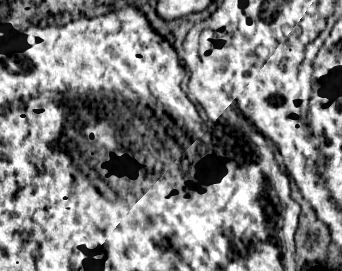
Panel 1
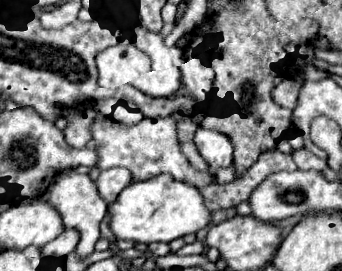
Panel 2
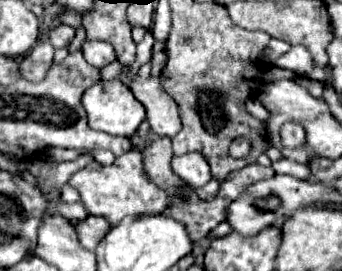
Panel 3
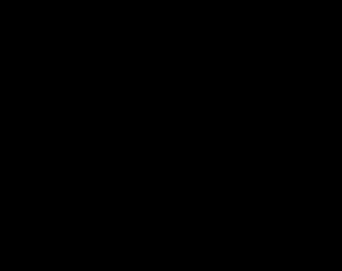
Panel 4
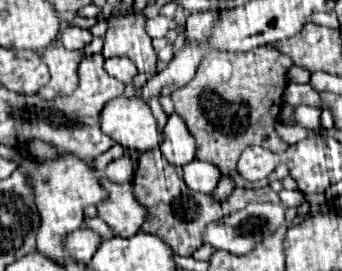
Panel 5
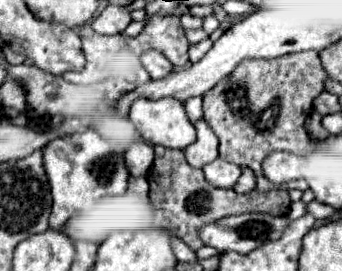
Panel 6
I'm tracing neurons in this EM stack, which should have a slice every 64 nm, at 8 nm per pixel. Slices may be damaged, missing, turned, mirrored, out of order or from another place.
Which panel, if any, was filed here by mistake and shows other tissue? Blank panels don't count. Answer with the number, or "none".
1

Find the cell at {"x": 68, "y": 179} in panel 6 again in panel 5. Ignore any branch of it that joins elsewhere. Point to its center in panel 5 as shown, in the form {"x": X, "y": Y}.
{"x": 63, "y": 187}

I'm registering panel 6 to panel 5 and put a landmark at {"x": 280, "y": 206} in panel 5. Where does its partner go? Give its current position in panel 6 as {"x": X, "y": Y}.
{"x": 296, "y": 214}

